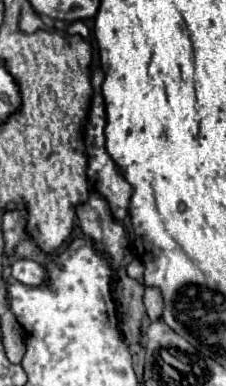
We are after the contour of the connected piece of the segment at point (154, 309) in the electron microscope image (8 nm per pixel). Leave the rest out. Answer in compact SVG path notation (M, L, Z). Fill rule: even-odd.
M150 287L146 289L144 307L146 307L146 313L152 321L162 315L162 297L158 297L158 289L150 289Z

